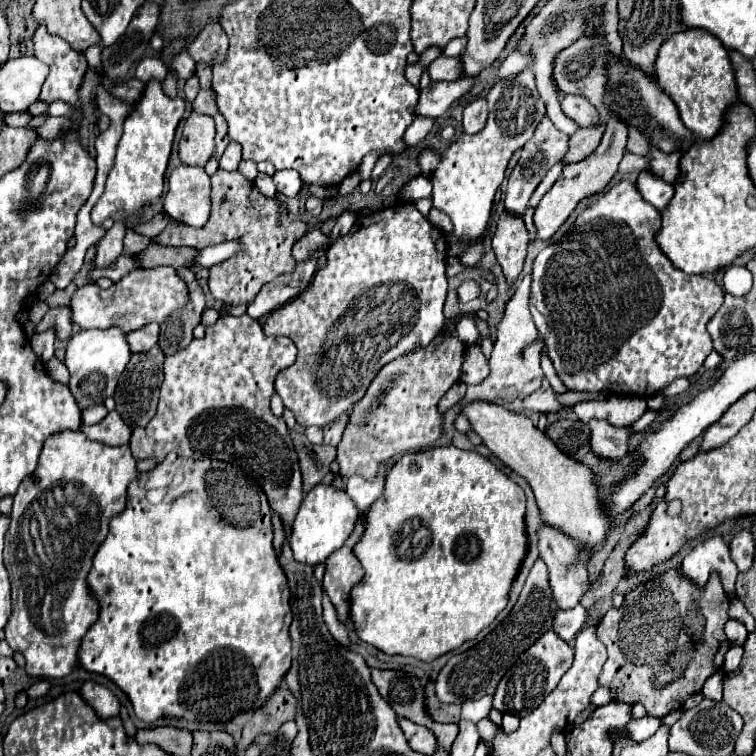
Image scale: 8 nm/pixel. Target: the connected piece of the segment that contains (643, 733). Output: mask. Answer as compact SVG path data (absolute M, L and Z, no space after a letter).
M644 715L642 719L630 721L630 725L628 725L626 731L628 731L628 737L630 737L632 741L646 741L648 737L652 737L652 735L658 731L660 725L662 725L662 719Z

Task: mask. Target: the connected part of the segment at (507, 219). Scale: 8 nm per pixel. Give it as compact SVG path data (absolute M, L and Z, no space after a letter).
M504 211L498 219L498 229L492 237L492 249L496 253L498 263L504 269L504 275L508 283L518 279L518 273L522 271L524 257L526 257L526 245L528 245L528 229L520 217L512 217L508 211Z

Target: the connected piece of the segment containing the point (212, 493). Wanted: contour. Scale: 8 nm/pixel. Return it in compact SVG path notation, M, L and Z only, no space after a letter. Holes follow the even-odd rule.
M170 453L152 473L138 473L136 481L128 489L128 505L122 515L116 515L110 521L110 531L98 553L94 555L94 567L88 577L88 585L94 597L100 601L100 617L88 629L82 639L78 659L84 669L92 673L102 673L110 677L130 699L134 705L134 713L138 719L152 723L158 717L182 717L188 721L230 721L234 715L250 713L260 709L270 695L276 691L284 675L292 665L292 643L288 637L288 629L292 623L290 609L290 589L284 577L284 571L278 563L276 551L272 547L272 523L270 523L270 507L266 495L260 487L254 487L242 471L224 463L224 461L192 461L182 459L176 453ZM150 489L164 489L166 495L160 503L150 503L146 493Z

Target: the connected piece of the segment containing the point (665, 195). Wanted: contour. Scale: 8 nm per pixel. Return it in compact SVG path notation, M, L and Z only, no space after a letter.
M642 171L640 177L638 177L638 183L636 183L638 191L642 193L642 197L654 205L658 211L664 211L666 205L670 203L670 197L674 195L674 187L666 181L662 181L660 177L654 177L652 173L648 171Z

